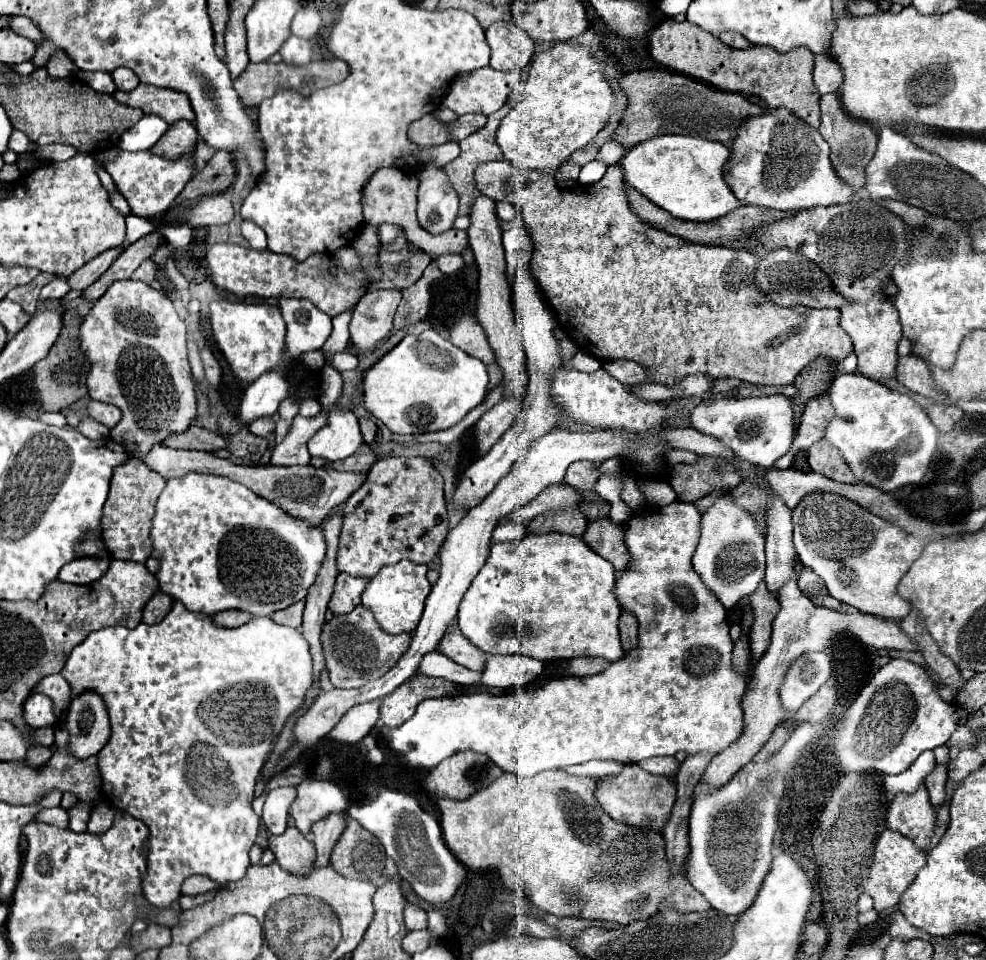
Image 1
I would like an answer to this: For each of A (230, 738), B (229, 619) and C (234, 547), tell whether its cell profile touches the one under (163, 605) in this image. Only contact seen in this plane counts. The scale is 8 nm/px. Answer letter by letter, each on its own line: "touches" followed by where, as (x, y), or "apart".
A: touches (162, 619)
B: apart
C: touches (167, 594)

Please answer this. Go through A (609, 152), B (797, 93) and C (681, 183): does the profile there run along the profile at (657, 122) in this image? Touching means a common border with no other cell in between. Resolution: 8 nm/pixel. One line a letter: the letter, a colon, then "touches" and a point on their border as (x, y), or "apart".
A: touches (621, 143)
B: touches (712, 85)
C: touches (681, 134)

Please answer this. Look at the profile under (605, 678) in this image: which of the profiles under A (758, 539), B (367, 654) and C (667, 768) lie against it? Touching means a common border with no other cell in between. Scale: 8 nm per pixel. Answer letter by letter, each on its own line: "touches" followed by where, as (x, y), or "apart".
A: touches (698, 573)
B: apart
C: touches (656, 756)

